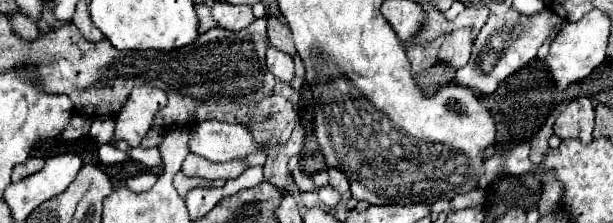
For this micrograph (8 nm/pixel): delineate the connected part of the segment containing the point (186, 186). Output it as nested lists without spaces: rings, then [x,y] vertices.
[[[178,172],[174,176],[174,188],[178,190],[178,194],[182,198],[186,198],[186,194],[192,190],[192,188],[220,188],[224,186],[224,180],[204,180],[204,178],[186,178],[182,176],[182,172]]]

